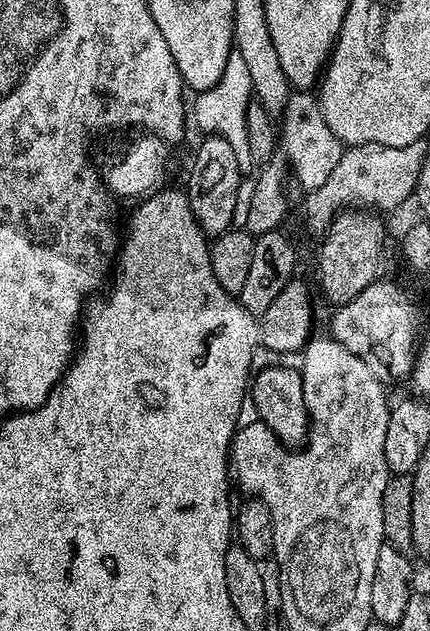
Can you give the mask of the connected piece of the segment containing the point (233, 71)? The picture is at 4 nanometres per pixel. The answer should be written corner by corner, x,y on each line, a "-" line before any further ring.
232,50
227,57
227,65
223,68
223,77
211,89
196,92
191,103
191,119
197,122
197,127
205,135
218,135
231,145
235,153
235,161
239,161
239,169
245,173
254,166
251,148
247,146
247,109
254,102
251,76
243,57
237,50

